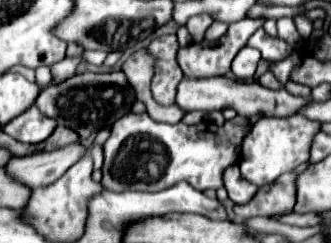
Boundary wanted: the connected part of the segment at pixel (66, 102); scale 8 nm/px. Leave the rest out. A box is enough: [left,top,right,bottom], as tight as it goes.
[36,72,134,138]

